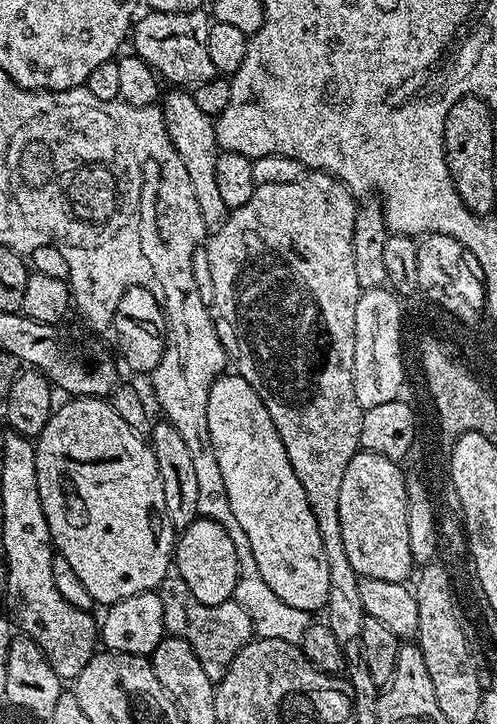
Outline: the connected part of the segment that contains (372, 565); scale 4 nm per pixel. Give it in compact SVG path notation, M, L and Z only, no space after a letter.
M358 450L342 474L342 491L338 494L338 518L342 518L342 542L346 546L346 558L361 578L382 578L382 582L405 583L414 569L410 552L410 530L406 527L409 481L400 473L401 465L382 454Z

